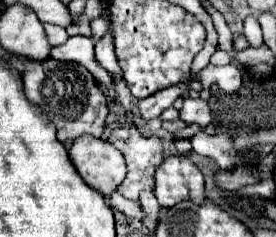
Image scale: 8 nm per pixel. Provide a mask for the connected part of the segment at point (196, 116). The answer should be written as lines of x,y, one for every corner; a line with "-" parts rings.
187,98
183,102
183,108
179,110
179,118
185,122
185,124
199,124
199,126
205,126
211,122
211,110
207,106
205,100
197,98

